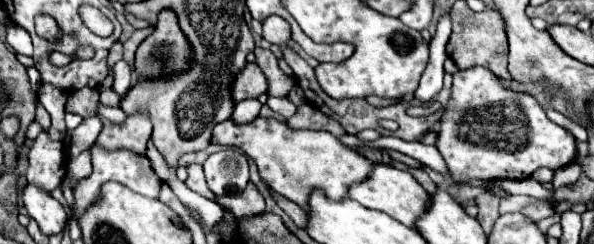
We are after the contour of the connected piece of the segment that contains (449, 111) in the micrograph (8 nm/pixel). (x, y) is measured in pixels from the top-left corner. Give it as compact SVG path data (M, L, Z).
M482 66L458 70L454 74L452 98L450 98L450 102L444 110L442 122L440 122L436 148L440 150L454 182L458 182L458 184L466 182L468 178L522 180L522 178L528 178L536 168L542 168L542 166L546 166L550 170L566 166L574 160L574 154L576 154L574 136L566 128L550 122L546 112L540 108L540 104L530 94L518 94L518 92L502 88L498 76Z

